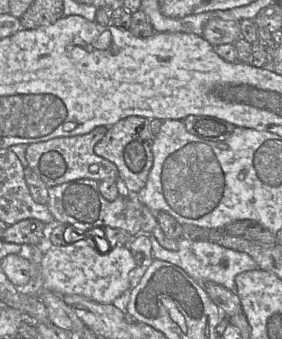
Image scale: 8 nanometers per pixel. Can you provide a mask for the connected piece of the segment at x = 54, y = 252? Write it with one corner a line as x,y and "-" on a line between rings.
95,233
68,245
51,245
42,258
44,288
60,296
76,294
105,304
130,291
130,272
136,267
131,250
116,246
100,252
96,243
98,247
100,240

